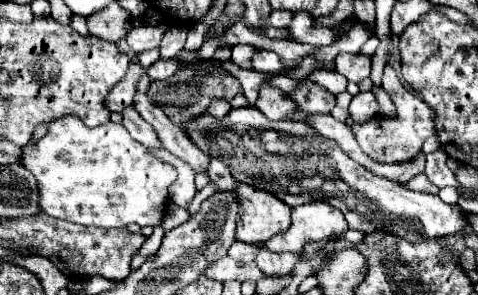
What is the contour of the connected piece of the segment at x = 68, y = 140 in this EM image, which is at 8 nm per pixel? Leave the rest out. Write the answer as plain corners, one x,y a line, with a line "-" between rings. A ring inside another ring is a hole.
63,116
49,122
49,132
37,142
31,142
23,148
23,166
33,172
39,184
39,204
41,210
53,218
83,224
83,226
99,226
99,228
125,228
127,224
151,226
161,224
163,214
167,210
169,192
167,188
175,182
175,168
153,154
147,152
145,146
135,142
121,124
107,122
91,130
83,126
79,118

